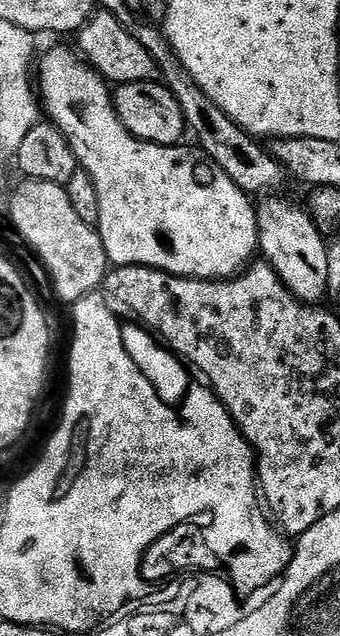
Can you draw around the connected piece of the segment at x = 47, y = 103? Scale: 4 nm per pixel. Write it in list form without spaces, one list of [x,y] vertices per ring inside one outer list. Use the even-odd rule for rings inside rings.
[[[73,49],[70,50],[50,50],[43,56],[42,67],[39,70],[37,67],[36,70],[36,78],[40,83],[40,102],[44,107],[45,117],[58,126],[60,132],[64,132],[68,144],[72,144],[72,152],[76,156],[79,167],[86,170],[88,176],[92,176],[92,184],[96,184],[96,196],[100,196],[100,220],[96,229],[102,237],[107,263],[114,266],[147,266],[153,270],[163,270],[174,274],[177,278],[199,278],[205,282],[220,282],[227,278],[237,278],[247,266],[255,261],[259,253],[258,211],[251,195],[244,193],[236,184],[232,184],[232,180],[228,180],[228,176],[224,176],[221,168],[206,154],[203,154],[201,149],[189,150],[186,144],[161,146],[151,142],[141,142],[136,136],[132,136],[132,132],[124,128],[116,112],[112,90],[106,79],[101,74],[97,74],[85,61],[80,60],[79,55]]]

